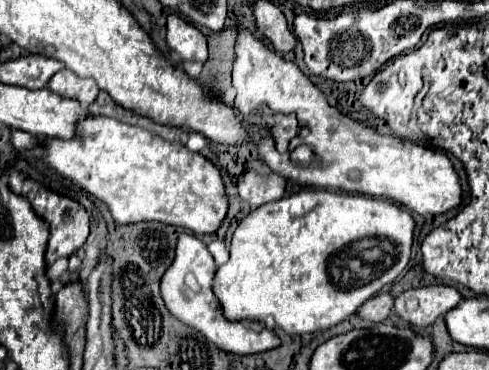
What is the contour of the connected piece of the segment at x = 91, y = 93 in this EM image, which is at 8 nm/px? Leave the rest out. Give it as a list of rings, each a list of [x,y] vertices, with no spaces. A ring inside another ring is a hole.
[[[68,69],[52,75],[52,79],[48,81],[48,89],[60,97],[76,99],[82,107],[88,107],[100,91],[94,79],[82,79]]]

